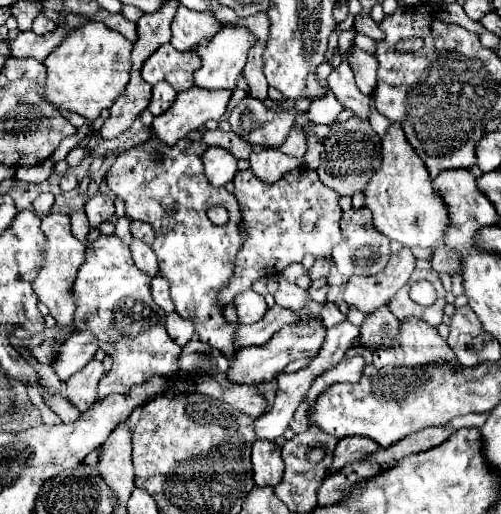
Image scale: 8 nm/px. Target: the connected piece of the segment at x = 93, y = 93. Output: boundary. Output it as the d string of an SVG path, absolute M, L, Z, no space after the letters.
M89 21L71 33L51 55L43 61L47 67L45 97L55 107L75 111L93 123L103 109L109 109L111 103L125 91L131 71L131 43L123 39L117 31L111 31L103 23Z

